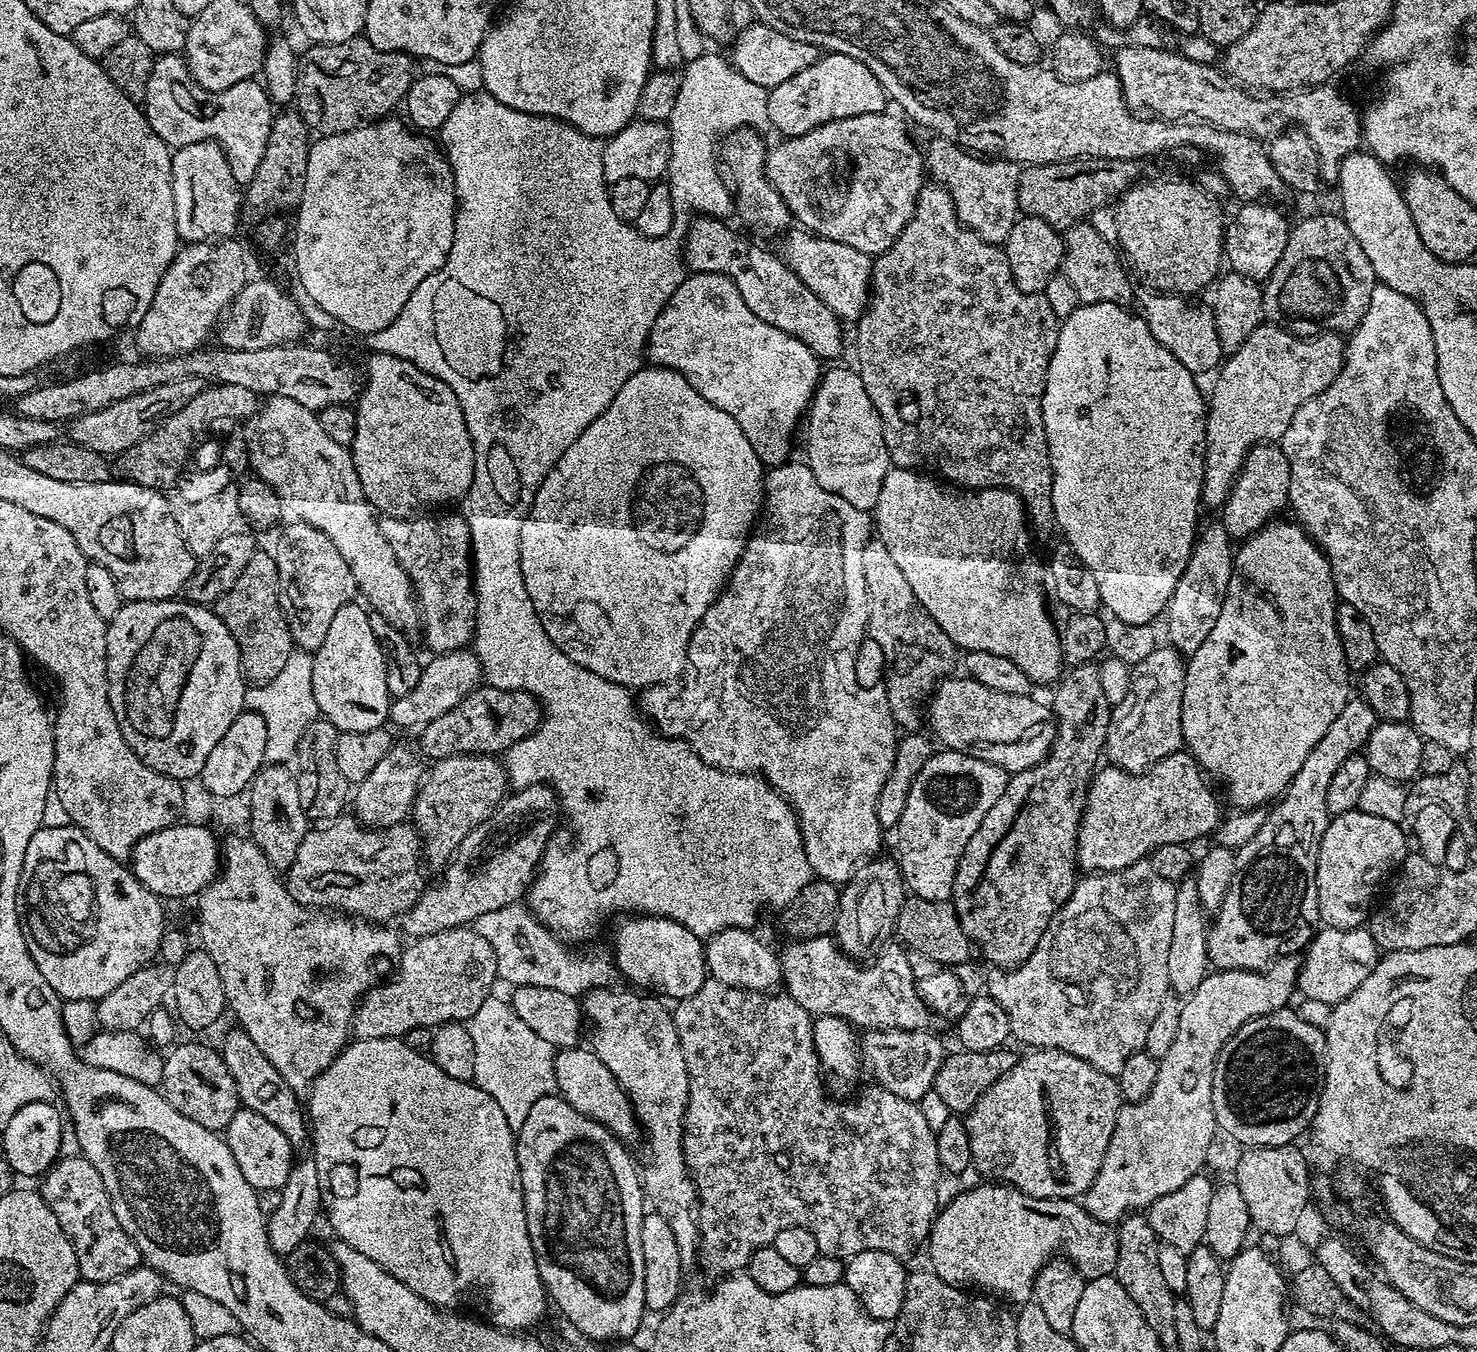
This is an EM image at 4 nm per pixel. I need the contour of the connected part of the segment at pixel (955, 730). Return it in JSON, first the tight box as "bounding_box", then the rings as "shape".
{"bounding_box":[926,674,1056,774],"shape":[[[952,674],[941,680],[931,693],[926,705],[926,724],[932,727],[931,735],[937,741],[940,739],[945,749],[982,758],[982,762],[990,762],[1009,774],[1021,772],[1044,759],[1052,748],[1052,740],[1056,737],[1056,722],[1051,707],[1045,701],[1043,704],[1034,697],[1032,694],[1002,694],[990,690],[990,686],[982,686],[982,682],[974,682],[966,675]]]}

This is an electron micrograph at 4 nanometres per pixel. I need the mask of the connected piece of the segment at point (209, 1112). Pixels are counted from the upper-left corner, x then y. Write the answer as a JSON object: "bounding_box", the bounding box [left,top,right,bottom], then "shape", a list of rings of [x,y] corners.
{"bounding_box":[160,1042,240,1131],"shape":[[[186,1042],[172,1049],[163,1057],[163,1078],[160,1093],[166,1102],[192,1122],[212,1131],[227,1128],[240,1107],[237,1087],[219,1051],[200,1042]]]}

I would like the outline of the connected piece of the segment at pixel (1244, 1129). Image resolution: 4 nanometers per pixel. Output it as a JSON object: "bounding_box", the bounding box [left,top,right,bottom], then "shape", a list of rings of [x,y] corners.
{"bounding_box":[1212,1007,1326,1148],"shape":[[[1291,1007],[1279,1008],[1265,1016],[1259,1016],[1253,1020],[1248,1020],[1237,1030],[1231,1038],[1222,1046],[1222,1050],[1216,1059],[1214,1066],[1214,1082],[1212,1083],[1212,1101],[1214,1102],[1214,1114],[1216,1115],[1216,1127],[1221,1133],[1233,1136],[1240,1143],[1240,1146],[1251,1146],[1253,1148],[1273,1148],[1283,1144],[1291,1144],[1299,1141],[1299,1136],[1309,1131],[1314,1114],[1318,1110],[1320,1101],[1320,1085],[1322,1083],[1322,1073],[1326,1053],[1324,1051],[1325,1029],[1312,1026],[1305,1019],[1299,1016],[1296,1010]]]}

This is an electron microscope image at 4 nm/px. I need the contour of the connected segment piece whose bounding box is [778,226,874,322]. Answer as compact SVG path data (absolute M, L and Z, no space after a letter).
M799 226L785 231L782 239L778 252L789 270L798 274L801 282L810 286L810 290L814 290L814 294L818 294L818 298L822 298L841 321L859 320L870 295L873 257L862 250L854 250L854 246L827 240L825 236L815 235Z

